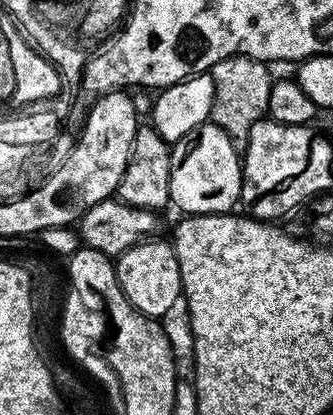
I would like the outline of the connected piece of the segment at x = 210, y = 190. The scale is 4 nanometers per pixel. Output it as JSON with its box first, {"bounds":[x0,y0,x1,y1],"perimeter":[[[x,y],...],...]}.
{"bounds":[170,123,242,216],"perimeter":[[[204,123],[192,130],[186,137],[173,145],[170,161],[172,162],[172,178],[170,179],[170,204],[179,208],[179,213],[195,216],[216,216],[231,211],[233,204],[239,203],[242,194],[242,161],[239,149],[212,123]]]}

